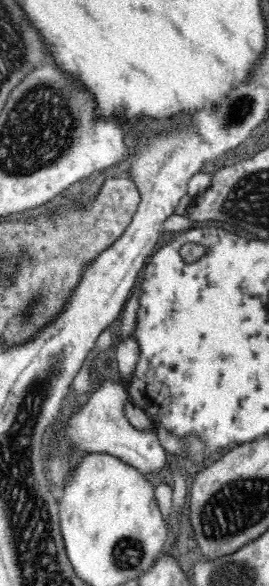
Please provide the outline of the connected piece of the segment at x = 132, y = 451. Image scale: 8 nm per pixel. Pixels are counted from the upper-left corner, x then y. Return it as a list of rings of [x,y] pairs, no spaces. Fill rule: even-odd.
[[[102,380],[89,393],[89,402],[70,420],[69,439],[77,446],[84,446],[90,453],[104,453],[114,456],[128,466],[139,471],[155,481],[168,481],[166,450],[161,446],[159,439],[151,432],[137,430],[127,419],[127,404],[130,397],[127,385],[123,381]]]

